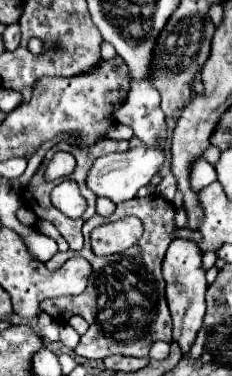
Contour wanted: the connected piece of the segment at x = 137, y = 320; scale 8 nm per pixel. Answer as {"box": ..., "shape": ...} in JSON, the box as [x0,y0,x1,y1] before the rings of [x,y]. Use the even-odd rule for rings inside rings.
{"box":[40,194,176,360],"shape":[[[156,194],[122,202],[120,206],[116,206],[116,212],[110,218],[102,218],[96,214],[84,222],[82,232],[86,242],[82,252],[78,252],[78,256],[92,260],[92,278],[88,278],[88,286],[84,294],[48,298],[40,304],[40,310],[52,316],[54,320],[66,322],[74,314],[78,314],[88,322],[88,332],[80,338],[80,344],[74,348],[78,356],[90,360],[102,360],[112,354],[142,358],[148,356],[152,342],[172,340],[170,310],[164,298],[166,284],[162,278],[162,260],[170,242],[174,240],[174,230],[176,230],[174,206],[172,202]],[[124,216],[138,216],[142,220],[144,234],[138,240],[138,244],[134,244],[122,254],[112,254],[104,258],[96,256],[90,248],[90,230],[96,228],[94,224],[108,224]]]}

